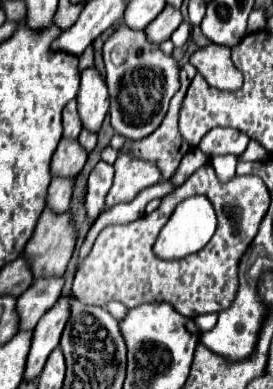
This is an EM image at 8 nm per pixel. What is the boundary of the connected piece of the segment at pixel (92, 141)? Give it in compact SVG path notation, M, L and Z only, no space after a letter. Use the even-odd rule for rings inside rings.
M81 130L81 134L79 134L77 142L85 148L85 152L91 152L91 150L95 148L95 144L97 144L97 134L87 132L87 130Z

